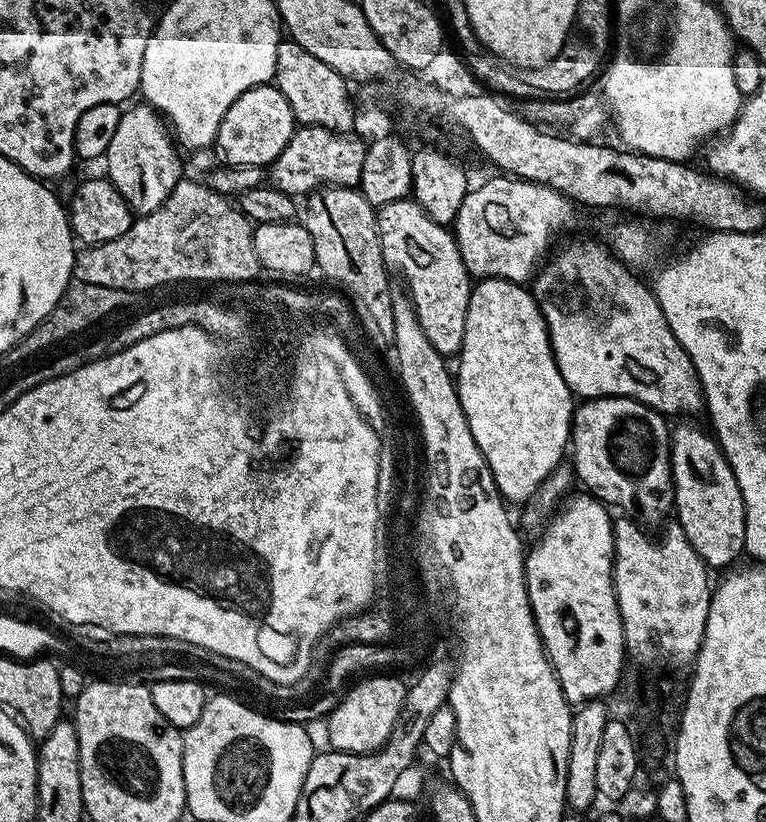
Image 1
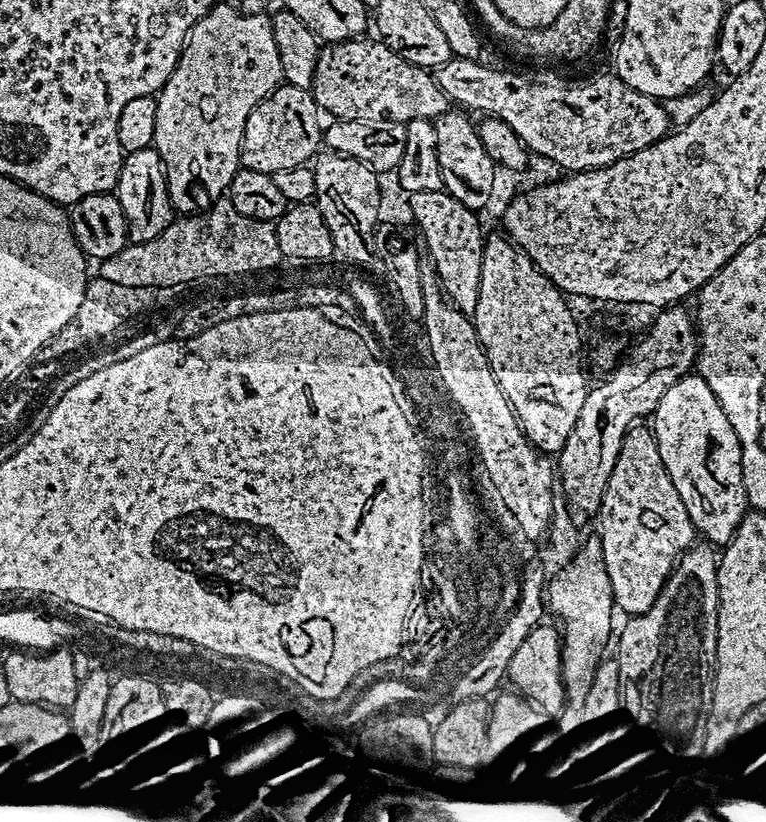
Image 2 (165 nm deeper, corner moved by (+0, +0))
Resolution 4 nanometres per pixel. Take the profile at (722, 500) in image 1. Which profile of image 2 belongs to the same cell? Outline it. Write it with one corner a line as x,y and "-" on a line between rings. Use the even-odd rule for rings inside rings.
698,374
681,376
678,382
674,382
674,386
666,390
666,394
662,394
656,411
651,413
650,427
652,435
656,437
658,454
662,458
666,474
670,474
670,482
674,482
678,498
682,498
686,506
686,514
693,529
699,535
701,532
705,536
701,537
713,545
727,544
736,531
736,525
740,523
740,517
746,512
744,469
740,436
735,432
737,429
734,424
726,418
724,406
718,402
714,390
710,390
710,386

